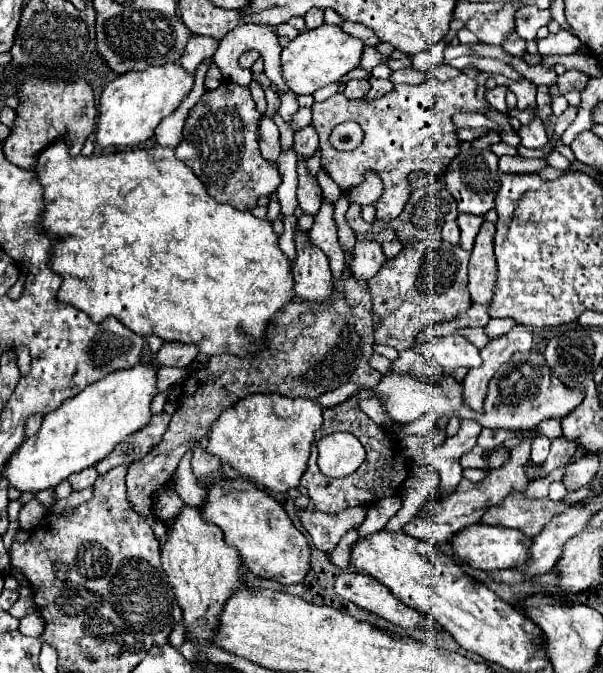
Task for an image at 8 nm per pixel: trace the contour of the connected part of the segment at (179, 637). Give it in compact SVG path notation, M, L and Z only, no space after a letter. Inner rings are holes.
M180 623L180 625L176 625L176 629L170 633L170 645L172 645L174 649L180 649L186 641L188 641L188 633L186 633L184 623Z

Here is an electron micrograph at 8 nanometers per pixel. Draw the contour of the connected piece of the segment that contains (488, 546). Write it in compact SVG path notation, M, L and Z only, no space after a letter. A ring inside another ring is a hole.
M468 525L466 529L458 531L452 539L452 551L454 555L462 561L468 563L474 569L484 569L484 571L492 571L492 569L512 569L516 565L520 565L520 561L524 561L524 557L528 557L528 537L524 537L520 531L516 529L508 529L508 527L492 527L492 525Z

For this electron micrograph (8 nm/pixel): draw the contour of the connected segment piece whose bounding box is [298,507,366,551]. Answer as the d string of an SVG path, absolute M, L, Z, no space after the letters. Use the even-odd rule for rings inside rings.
M348 507L334 515L320 513L316 509L298 509L298 515L304 529L312 535L316 549L332 551L346 531L350 531L352 527L360 525L366 519L366 509Z

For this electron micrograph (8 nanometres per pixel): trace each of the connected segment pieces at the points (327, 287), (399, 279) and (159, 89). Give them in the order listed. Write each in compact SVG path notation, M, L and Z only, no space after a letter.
M294 231L296 263L294 263L294 291L302 301L324 301L332 291L332 271L328 257L320 247L314 247L308 233Z
M432 239L410 243L394 259L388 259L376 277L368 281L374 313L380 319L374 329L374 341L404 351L426 327L468 309L472 305L468 293L468 259L470 255L460 245Z
M168 63L162 67L148 67L144 71L128 71L120 77L116 77L114 81L110 81L98 101L98 123L96 123L96 141L94 145L98 147L130 147L130 145L138 145L144 143L148 139L154 137L154 129L160 125L160 121L164 117L168 117L180 103L182 99L190 93L194 83L194 75L184 73L184 69L180 67L180 63Z

